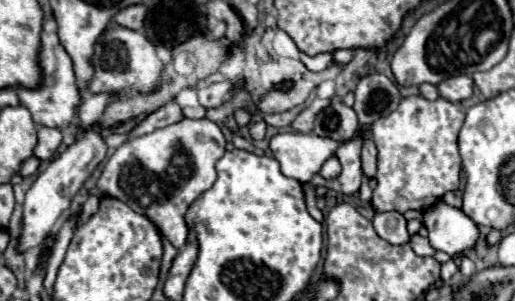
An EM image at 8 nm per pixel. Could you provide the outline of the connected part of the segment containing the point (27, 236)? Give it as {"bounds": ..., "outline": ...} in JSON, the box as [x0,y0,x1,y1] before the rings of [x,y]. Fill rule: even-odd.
{"bounds":[18,128,106,252],"outline":[[[98,128],[86,130],[78,136],[78,140],[66,148],[58,158],[50,162],[50,166],[36,178],[32,188],[26,192],[26,202],[24,202],[24,216],[22,216],[22,230],[18,238],[18,252],[26,252],[28,248],[40,246],[48,234],[56,228],[58,218],[70,208],[72,198],[84,184],[84,180],[92,174],[92,170],[104,160],[106,156],[106,144],[98,132]]]}

